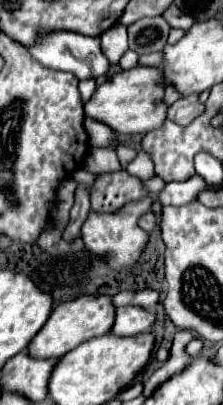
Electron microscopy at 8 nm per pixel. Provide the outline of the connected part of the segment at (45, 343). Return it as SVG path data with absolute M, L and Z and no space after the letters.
M84 294L76 300L62 302L52 310L52 316L44 324L44 330L40 330L40 334L36 334L36 338L30 342L28 352L32 356L60 358L60 356L68 354L70 350L74 350L76 346L80 346L82 342L110 332L114 326L114 320L116 320L116 306L112 304L112 296L108 296L108 294L104 294L104 296Z

